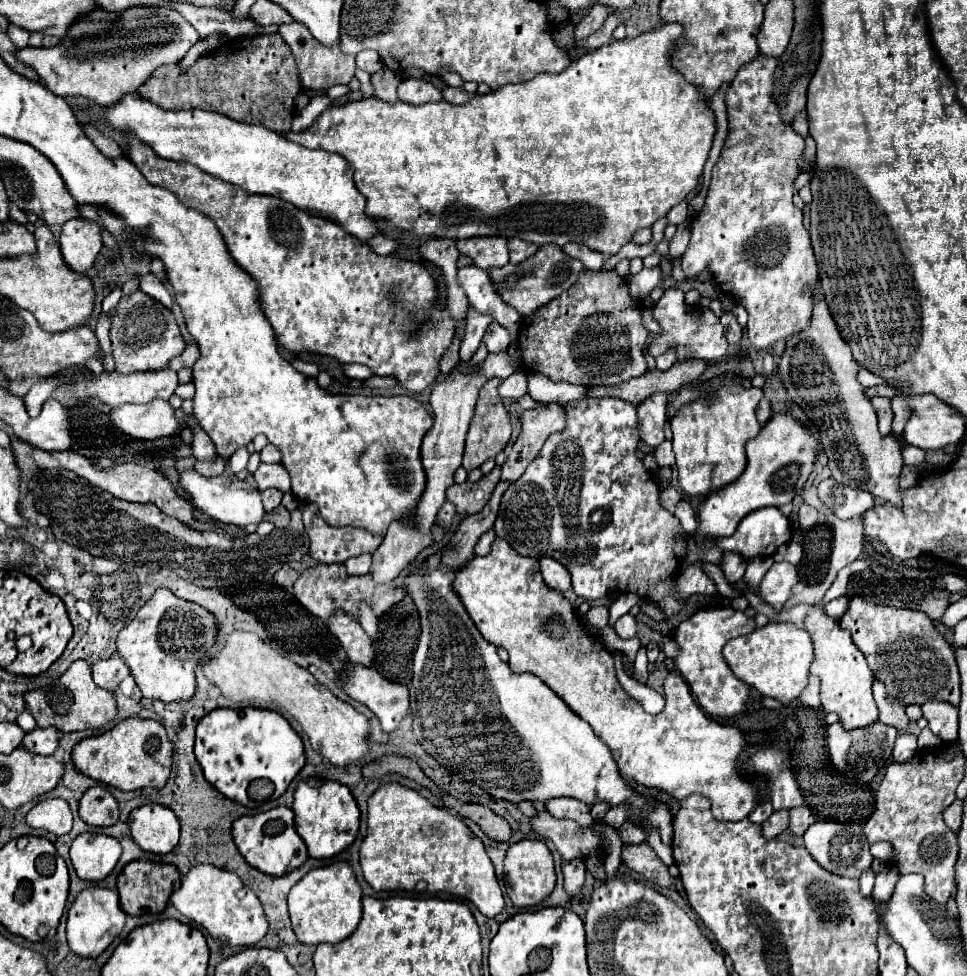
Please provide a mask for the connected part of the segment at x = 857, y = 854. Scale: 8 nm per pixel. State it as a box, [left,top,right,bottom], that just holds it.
[805,822,873,878]

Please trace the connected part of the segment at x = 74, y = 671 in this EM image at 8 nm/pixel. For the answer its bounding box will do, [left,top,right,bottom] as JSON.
[23,660,117,732]

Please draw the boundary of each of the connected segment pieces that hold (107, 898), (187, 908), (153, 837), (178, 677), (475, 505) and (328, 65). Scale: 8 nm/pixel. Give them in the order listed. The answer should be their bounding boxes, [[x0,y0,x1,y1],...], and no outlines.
[[67,886,127,958],[171,864,267,946],[129,804,179,854],[117,588,215,702],[447,466,501,516],[279,22,355,92]]

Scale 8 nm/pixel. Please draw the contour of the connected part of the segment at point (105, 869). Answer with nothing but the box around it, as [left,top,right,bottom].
[71,832,121,882]

